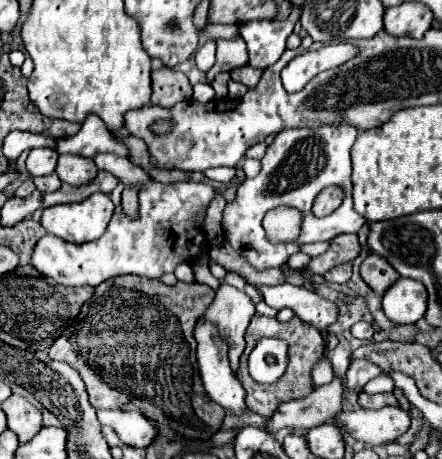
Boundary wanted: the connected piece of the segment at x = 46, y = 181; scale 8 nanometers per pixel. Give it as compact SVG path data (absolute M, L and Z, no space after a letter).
M48 174L48 176L38 176L34 178L34 184L40 192L56 192L60 188L60 178L56 174Z

